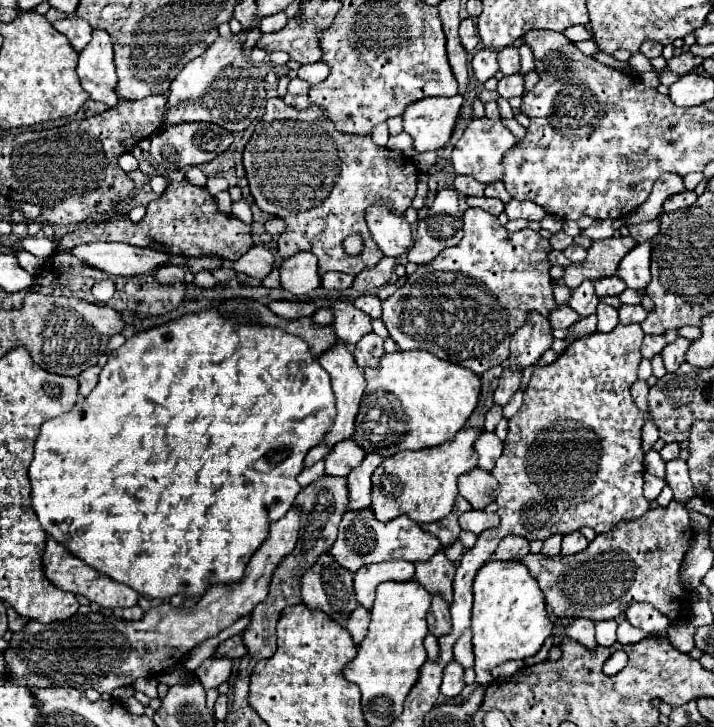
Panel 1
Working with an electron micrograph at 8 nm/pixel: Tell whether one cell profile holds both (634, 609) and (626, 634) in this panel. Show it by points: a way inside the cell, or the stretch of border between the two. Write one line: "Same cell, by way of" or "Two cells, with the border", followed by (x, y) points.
Two cells, with the border (623, 618), (626, 619), (626, 621), (629, 622), (631, 626), (634, 626), (635, 628), (640, 628), (645, 632), (655, 633), (666, 631)

